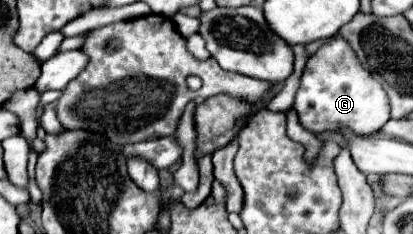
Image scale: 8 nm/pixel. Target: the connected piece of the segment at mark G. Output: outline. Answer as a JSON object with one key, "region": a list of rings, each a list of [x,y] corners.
{"region":[[[340,38],[322,46],[306,62],[294,110],[298,112],[300,124],[310,132],[332,132],[338,126],[346,126],[360,136],[370,136],[390,120],[390,106],[384,88],[370,76],[370,72],[366,72],[366,68],[362,68],[362,64],[358,64],[350,46]]]}

